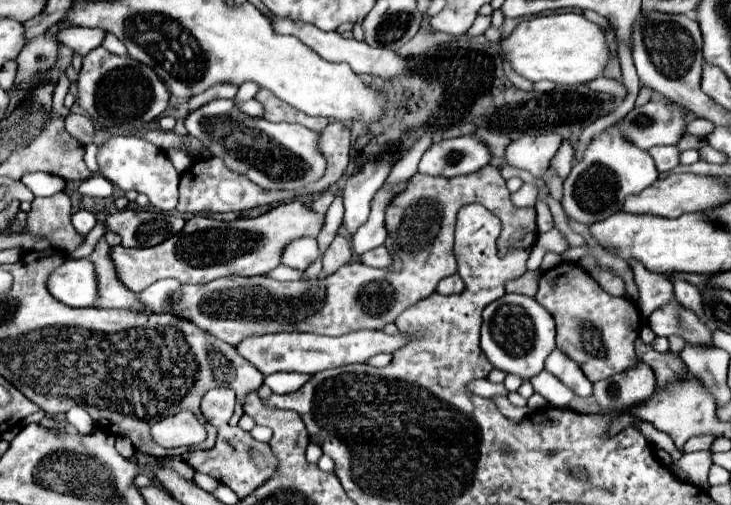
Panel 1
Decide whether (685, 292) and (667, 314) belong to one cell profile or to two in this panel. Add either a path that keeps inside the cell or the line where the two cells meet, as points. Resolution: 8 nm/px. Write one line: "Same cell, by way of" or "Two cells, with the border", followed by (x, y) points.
Two cells, with the border (674, 299), (678, 300), (684, 307), (686, 307), (686, 309), (691, 309), (692, 311), (694, 311), (694, 313), (697, 313), (699, 316), (702, 317)

